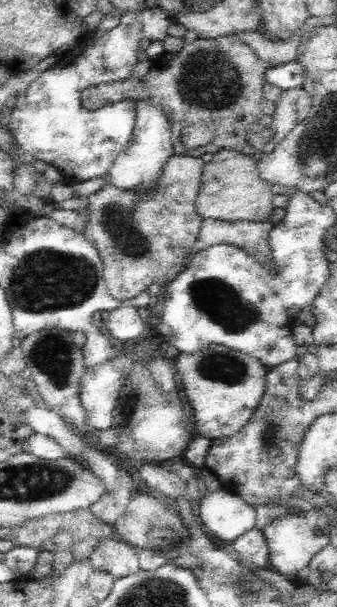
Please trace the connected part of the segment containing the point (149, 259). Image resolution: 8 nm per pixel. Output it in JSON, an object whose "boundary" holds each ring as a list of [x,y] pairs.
{"boundary":[[[173,154],[165,162],[157,184],[143,195],[108,183],[87,196],[87,221],[82,233],[100,254],[103,278],[112,298],[130,300],[147,291],[156,279],[162,280],[160,294],[166,295],[168,284],[182,272],[203,221],[195,202],[204,165],[192,154]]]}

